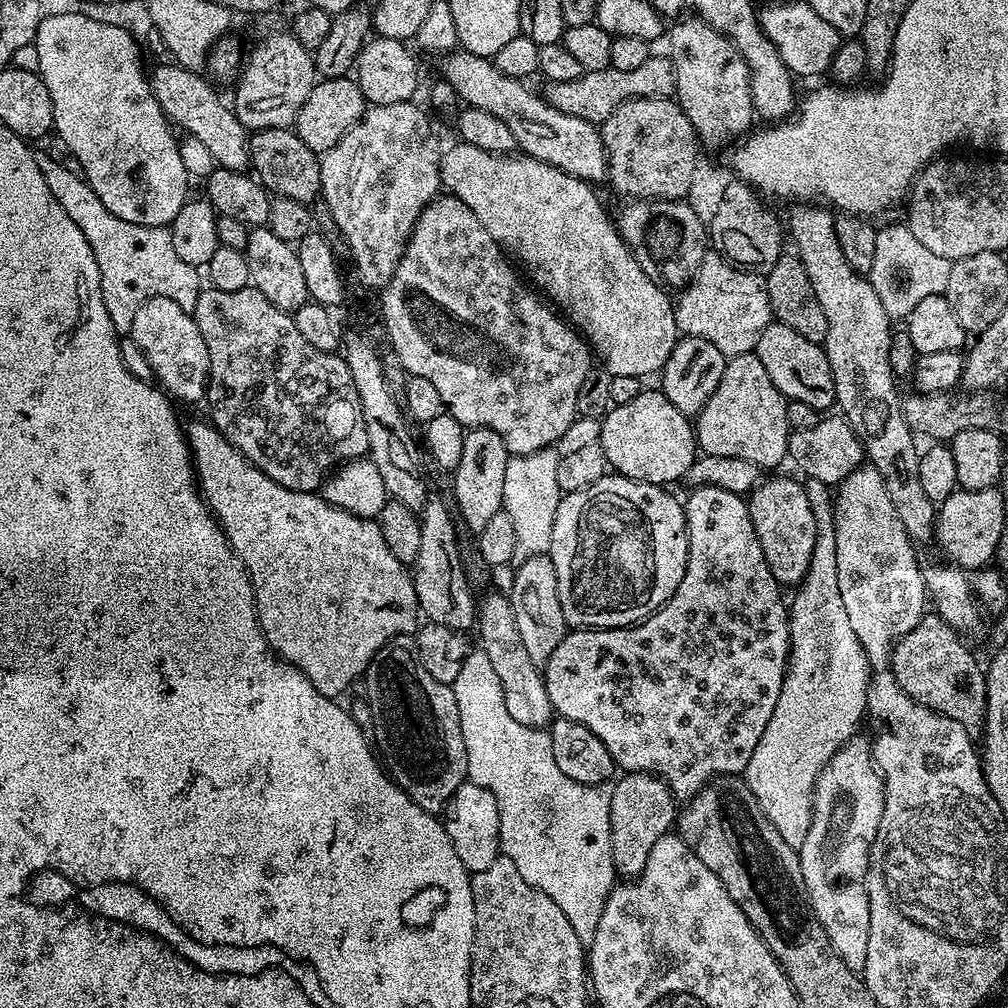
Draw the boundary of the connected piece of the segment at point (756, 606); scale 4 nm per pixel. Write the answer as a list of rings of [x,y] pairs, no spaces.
[[[702,486],[701,488],[691,489],[687,493],[688,500],[683,501],[684,517],[688,523],[688,561],[686,562],[686,574],[682,578],[682,582],[678,582],[678,590],[668,599],[668,603],[663,604],[659,610],[653,612],[651,616],[638,624],[629,624],[627,628],[585,628],[583,630],[572,630],[564,635],[562,642],[558,642],[558,646],[554,646],[554,654],[550,654],[550,658],[543,665],[544,685],[546,686],[546,694],[550,694],[550,702],[552,703],[553,713],[557,717],[565,720],[573,720],[582,726],[586,726],[586,730],[590,730],[594,734],[598,734],[598,738],[602,738],[602,746],[606,746],[606,750],[610,750],[610,758],[616,764],[617,769],[623,770],[625,773],[632,772],[649,772],[661,777],[669,790],[677,801],[687,802],[693,796],[699,794],[709,782],[715,781],[717,778],[726,776],[736,776],[743,773],[745,766],[750,762],[750,754],[754,754],[754,746],[758,746],[758,738],[762,738],[762,734],[766,730],[766,722],[770,722],[770,714],[774,714],[774,706],[778,706],[778,694],[782,690],[782,682],[784,681],[784,673],[788,670],[788,654],[792,647],[792,639],[790,638],[790,626],[788,625],[788,609],[786,596],[782,593],[782,586],[774,578],[774,574],[770,574],[770,566],[766,562],[766,554],[762,554],[762,546],[758,542],[758,534],[754,534],[754,522],[750,522],[750,514],[748,513],[748,502],[744,496],[738,494],[730,494],[730,490],[718,490],[718,486]]]

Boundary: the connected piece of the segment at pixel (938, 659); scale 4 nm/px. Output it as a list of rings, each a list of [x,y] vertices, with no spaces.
[[[921,622],[910,634],[906,634],[892,649],[892,673],[910,697],[926,706],[931,712],[954,718],[976,738],[981,735],[986,718],[986,698],[988,697],[988,678],[985,669],[980,668],[976,656],[963,644],[961,633],[956,632],[949,624],[941,623],[940,648],[928,653],[927,623]]]

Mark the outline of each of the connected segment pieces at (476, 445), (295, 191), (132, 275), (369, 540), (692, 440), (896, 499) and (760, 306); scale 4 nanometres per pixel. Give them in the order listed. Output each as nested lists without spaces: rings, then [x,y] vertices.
[[[469,428],[464,433],[464,441],[462,442],[462,458],[458,462],[458,466],[456,469],[451,473],[452,476],[452,492],[454,495],[456,495],[456,508],[455,511],[458,513],[460,511],[459,519],[462,521],[464,519],[464,524],[466,527],[469,528],[469,533],[472,534],[478,534],[481,530],[483,530],[484,527],[486,527],[486,522],[490,522],[490,518],[494,518],[494,514],[498,514],[502,511],[504,506],[504,499],[502,498],[502,486],[506,482],[506,466],[508,462],[510,453],[506,450],[506,446],[502,442],[502,438],[498,438],[498,434],[494,434],[494,430],[490,430],[489,428]]]
[[[289,128],[257,129],[248,142],[249,163],[271,195],[291,198],[303,204],[315,203],[321,195],[321,164],[319,155],[310,150]]]
[[[42,150],[36,152],[36,161],[38,170],[42,170],[42,178],[46,178],[46,186],[50,186],[50,194],[58,198],[58,206],[70,214],[78,230],[86,234],[90,250],[94,250],[102,302],[106,302],[106,314],[110,314],[110,322],[114,322],[117,333],[131,333],[132,319],[138,306],[155,296],[174,298],[182,310],[195,313],[202,291],[200,276],[196,273],[199,271],[197,265],[178,258],[172,233],[167,227],[142,226],[138,222],[126,222],[126,218],[118,218],[118,214],[110,214],[110,210],[102,206],[102,198],[94,194],[79,171],[71,172],[62,161],[55,160],[50,153]]]
[[[210,422],[204,424],[187,425],[186,439],[194,465],[194,471],[198,477],[198,487],[204,503],[212,515],[216,517],[223,530],[224,536],[230,542],[230,546],[238,554],[238,558],[244,563],[244,568],[248,571],[248,576],[252,579],[252,593],[256,596],[256,616],[260,620],[260,628],[264,631],[264,637],[269,648],[288,664],[299,668],[306,678],[319,690],[322,695],[333,698],[340,698],[340,695],[359,681],[368,670],[368,664],[374,658],[374,654],[388,640],[393,640],[396,636],[407,636],[415,633],[416,616],[420,612],[420,603],[416,600],[416,587],[412,585],[412,578],[409,569],[390,554],[386,547],[386,538],[382,538],[382,530],[375,519],[355,516],[338,506],[334,506],[323,495],[316,492],[291,492],[286,486],[274,482],[262,470],[258,470],[236,449],[228,439],[223,436]]]
[[[641,390],[638,394],[638,398],[630,398],[630,402],[622,402],[611,408],[600,420],[600,445],[602,450],[606,454],[608,459],[608,467],[613,473],[625,476],[631,480],[637,480],[643,484],[658,484],[661,486],[672,486],[672,484],[677,480],[677,482],[683,481],[684,475],[690,470],[690,466],[696,461],[698,455],[698,445],[696,443],[696,434],[694,431],[694,424],[689,417],[683,416],[678,410],[678,406],[674,406],[674,402],[670,402],[670,398],[666,398],[663,391],[655,390],[656,392],[648,392],[648,390]]]
[[[808,202],[797,203],[793,208],[796,209],[793,210],[792,217],[786,220],[786,232],[791,243],[792,240],[796,243],[795,255],[800,257],[802,266],[806,266],[806,274],[810,274],[810,286],[814,286],[818,303],[821,304],[822,310],[826,310],[828,329],[822,347],[834,378],[835,407],[839,415],[852,427],[854,434],[858,434],[867,463],[874,470],[878,470],[878,474],[882,474],[882,482],[886,482],[886,494],[890,494],[890,502],[894,502],[894,510],[898,510],[898,518],[902,518],[906,534],[917,545],[923,546],[927,540],[933,539],[938,508],[922,490],[921,475],[918,474],[922,452],[920,448],[916,449],[917,437],[904,417],[902,392],[896,389],[898,377],[892,371],[890,362],[894,321],[886,314],[867,275],[855,272],[850,262],[846,262],[846,254],[842,254],[842,246],[838,246],[838,234],[834,234],[835,215],[827,207],[813,206]]]
[[[715,250],[705,251],[702,266],[698,266],[698,274],[694,274],[692,281],[679,293],[679,296],[674,304],[677,333],[702,338],[706,342],[718,346],[718,350],[722,350],[722,354],[726,358],[752,352],[758,338],[762,338],[762,330],[766,330],[766,326],[773,323],[774,320],[765,277],[755,271],[745,270],[733,264],[731,260],[724,259]]]

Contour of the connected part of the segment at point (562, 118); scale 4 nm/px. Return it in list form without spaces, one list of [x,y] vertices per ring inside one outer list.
[[[457,50],[447,53],[441,60],[444,61],[440,64],[439,75],[456,91],[457,101],[469,108],[486,110],[486,114],[494,114],[494,118],[506,122],[523,155],[533,156],[535,160],[546,162],[579,180],[597,182],[607,177],[608,155],[597,125],[574,118],[572,114],[562,114],[562,110],[554,110],[539,91],[531,92],[525,81],[502,74],[487,56]]]

